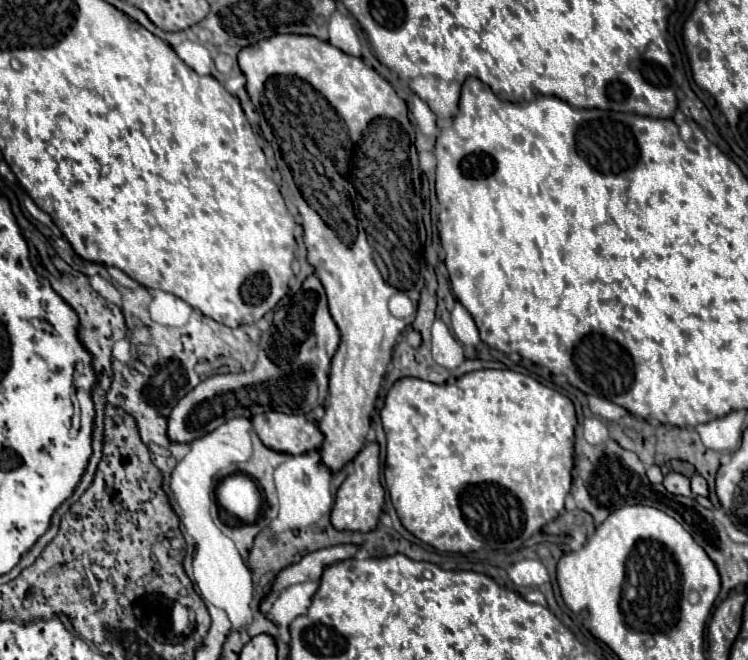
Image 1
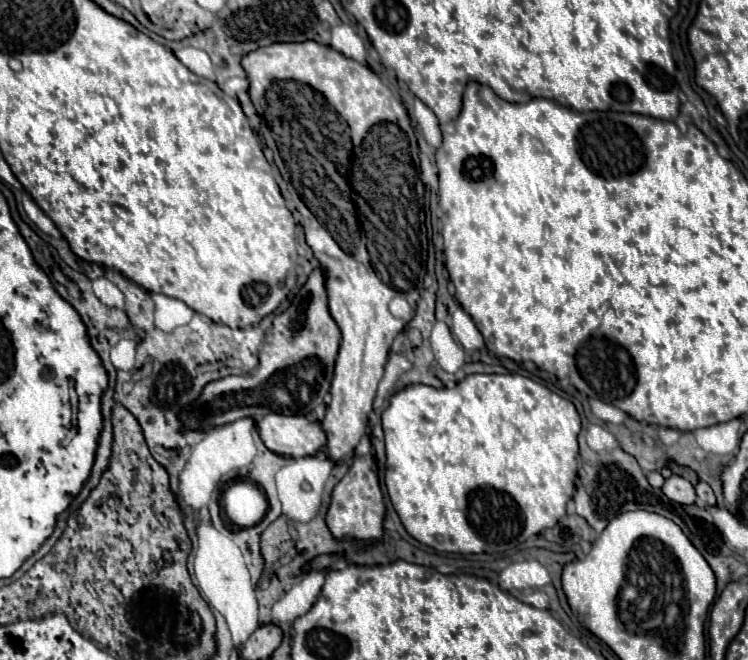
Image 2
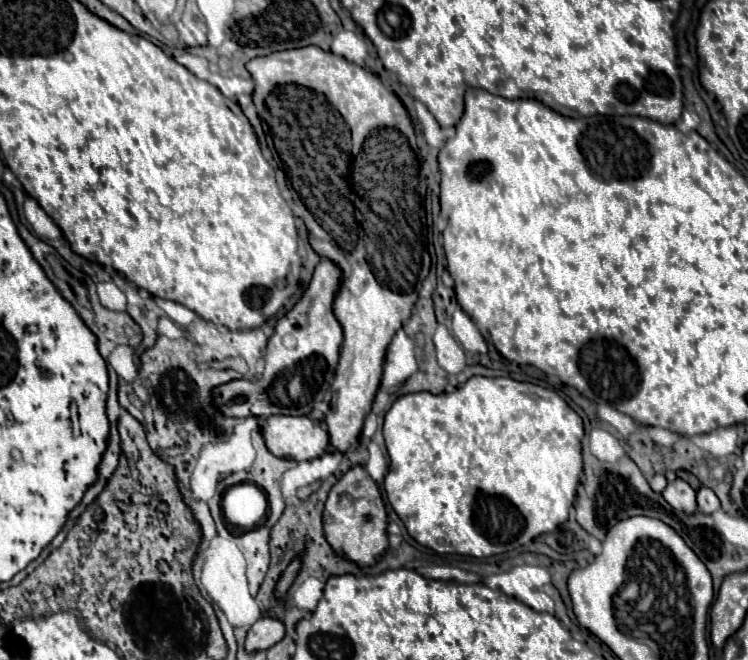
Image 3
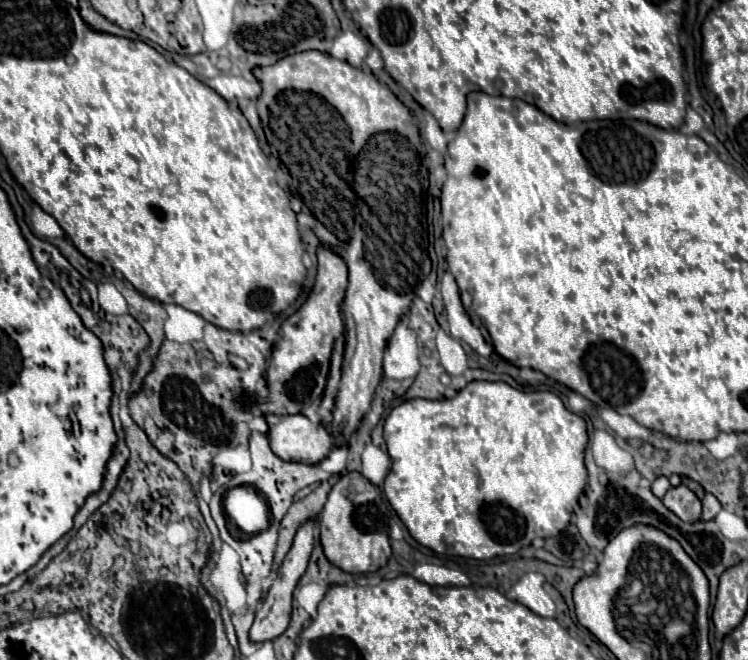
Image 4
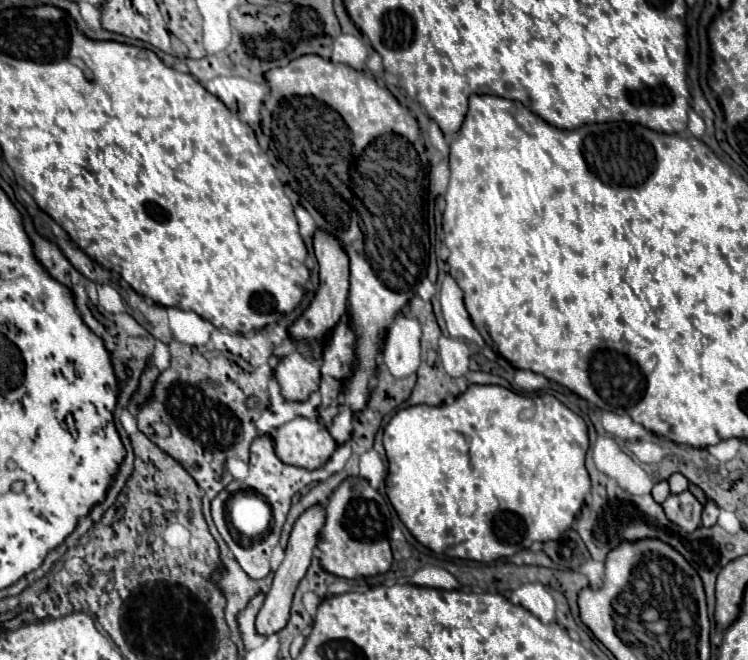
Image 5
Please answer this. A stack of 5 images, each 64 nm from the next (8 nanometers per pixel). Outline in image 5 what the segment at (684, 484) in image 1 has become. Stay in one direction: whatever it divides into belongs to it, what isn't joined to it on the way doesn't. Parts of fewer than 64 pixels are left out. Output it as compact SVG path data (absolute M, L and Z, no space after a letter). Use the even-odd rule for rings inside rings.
M670 494L666 502L662 504L668 520L676 524L682 532L694 532L700 528L700 516L702 516L702 504L690 494Z

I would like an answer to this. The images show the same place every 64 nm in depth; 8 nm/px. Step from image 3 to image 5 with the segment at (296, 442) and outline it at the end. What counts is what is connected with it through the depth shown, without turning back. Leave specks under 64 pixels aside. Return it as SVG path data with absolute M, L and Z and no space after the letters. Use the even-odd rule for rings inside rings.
M294 418L280 426L276 430L274 444L276 454L284 460L284 464L306 470L322 468L338 446L326 426L308 418Z

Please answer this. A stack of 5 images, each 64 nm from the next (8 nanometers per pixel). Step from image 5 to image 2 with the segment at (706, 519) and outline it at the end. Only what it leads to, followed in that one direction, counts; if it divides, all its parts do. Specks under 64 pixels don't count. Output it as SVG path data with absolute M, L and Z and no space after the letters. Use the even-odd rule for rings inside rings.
M706 482L696 484L696 496L698 496L698 506L716 506L714 492Z

